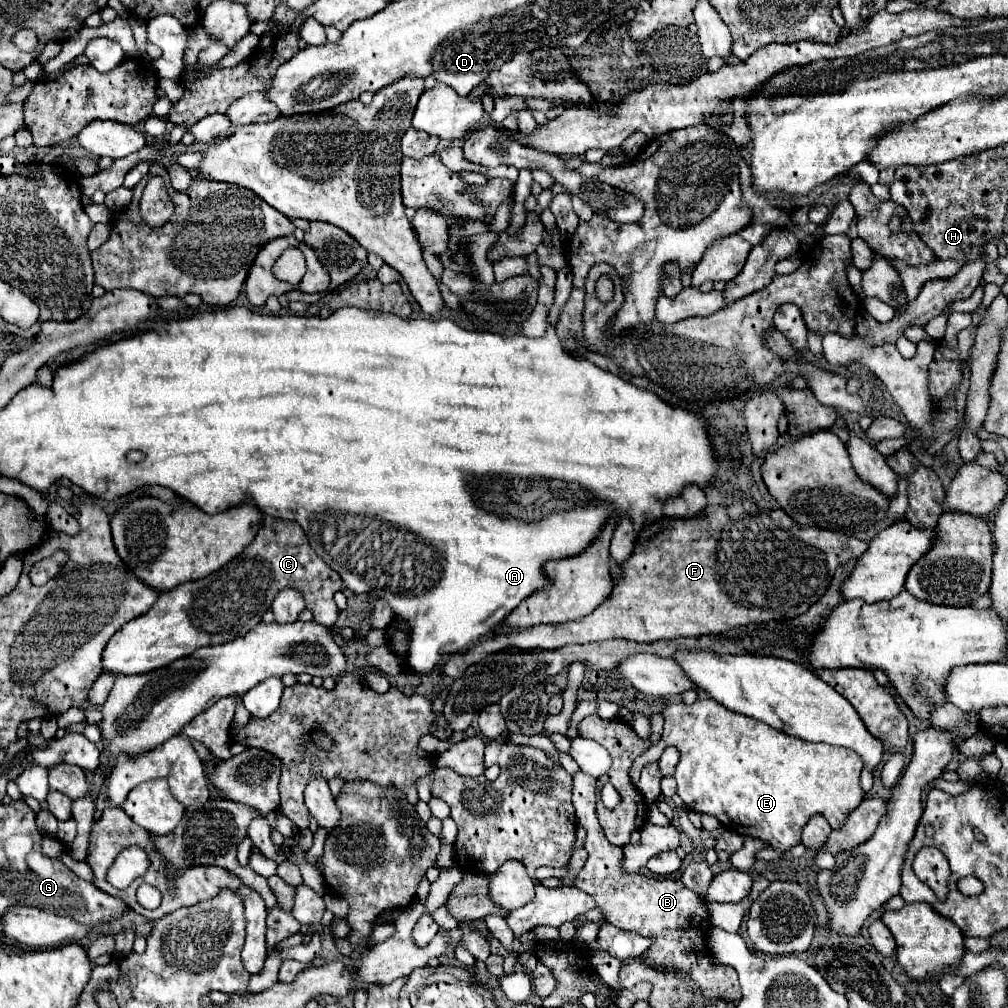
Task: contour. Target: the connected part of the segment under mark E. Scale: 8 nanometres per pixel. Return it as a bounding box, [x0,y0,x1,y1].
[663,696,865,850]

